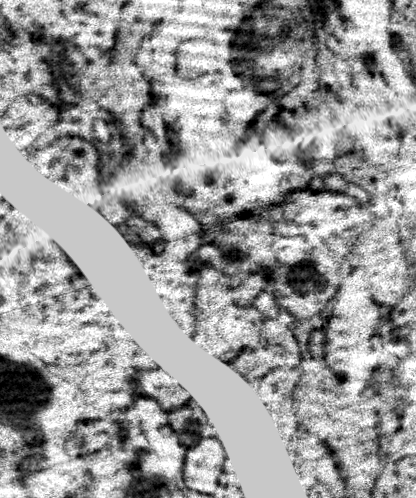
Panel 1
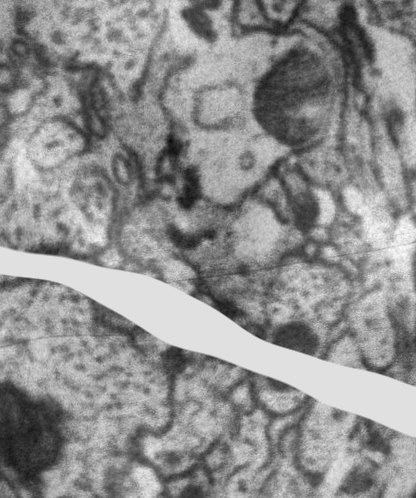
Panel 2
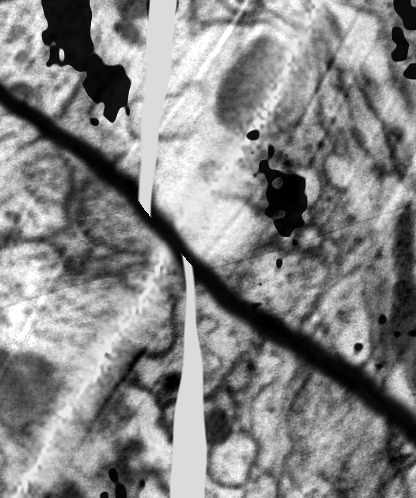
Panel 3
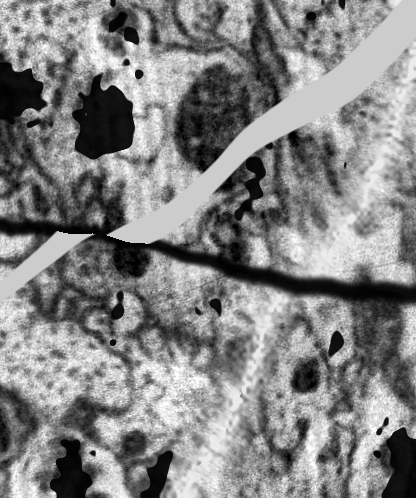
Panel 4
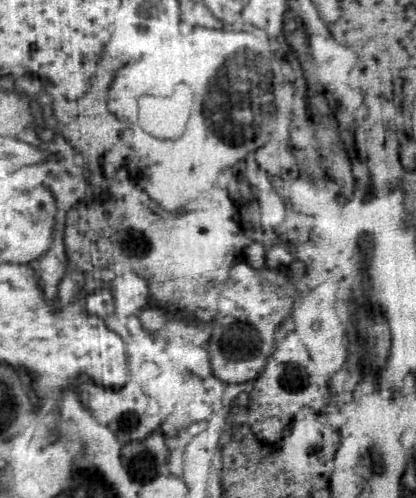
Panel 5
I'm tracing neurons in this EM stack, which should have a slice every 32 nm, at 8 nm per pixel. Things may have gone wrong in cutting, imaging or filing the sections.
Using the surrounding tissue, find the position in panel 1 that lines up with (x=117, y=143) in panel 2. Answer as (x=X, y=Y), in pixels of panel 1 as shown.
(x=93, y=107)

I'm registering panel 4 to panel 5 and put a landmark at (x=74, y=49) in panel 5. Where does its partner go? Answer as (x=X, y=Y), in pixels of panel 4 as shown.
(x=40, y=59)

